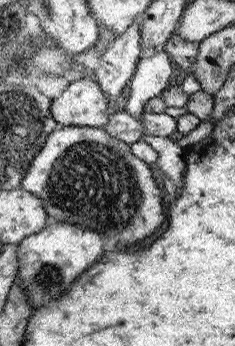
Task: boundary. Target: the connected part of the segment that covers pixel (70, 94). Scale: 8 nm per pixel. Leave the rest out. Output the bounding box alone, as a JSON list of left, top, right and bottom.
[52,77,108,128]

